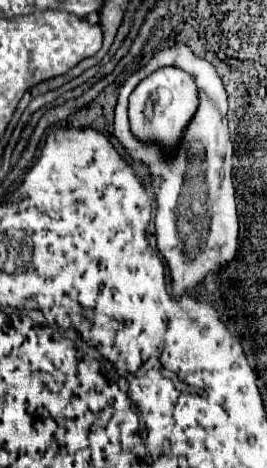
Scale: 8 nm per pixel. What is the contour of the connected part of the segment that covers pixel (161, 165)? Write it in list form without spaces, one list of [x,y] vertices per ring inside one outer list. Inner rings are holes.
[[[177,44],[173,48],[165,48],[159,54],[155,54],[147,66],[143,66],[139,72],[129,76],[125,84],[119,88],[119,100],[115,108],[115,136],[127,150],[127,154],[133,158],[133,162],[143,164],[151,176],[153,182],[153,194],[157,202],[157,212],[155,212],[155,228],[157,228],[157,250],[165,258],[171,274],[171,290],[175,298],[181,298],[183,294],[191,292],[197,288],[207,274],[217,272],[225,268],[237,252],[237,234],[239,234],[239,222],[237,222],[237,210],[235,210],[235,188],[233,188],[233,144],[229,136],[229,126],[227,126],[227,94],[221,84],[221,78],[217,76],[215,68],[207,62],[195,56],[187,46]],[[163,66],[175,66],[181,68],[189,74],[195,76],[197,88],[199,88],[199,108],[195,118],[185,130],[185,136],[171,156],[165,154],[157,144],[153,146],[151,142],[139,142],[131,130],[129,130],[129,120],[127,120],[127,98],[135,90],[135,86],[149,74],[153,74],[157,68]]]

